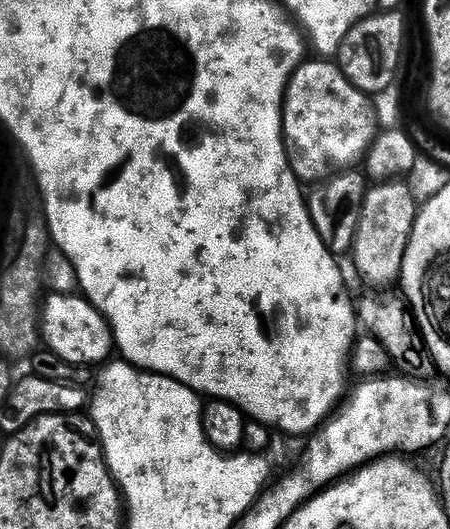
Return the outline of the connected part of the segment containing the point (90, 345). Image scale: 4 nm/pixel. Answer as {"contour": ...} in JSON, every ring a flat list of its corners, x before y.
{"contour":[[52,292,50,296,47,306,41,309,41,337,45,345,47,341,46,348,74,365,102,366,115,349,115,338,106,319,82,295]]}

